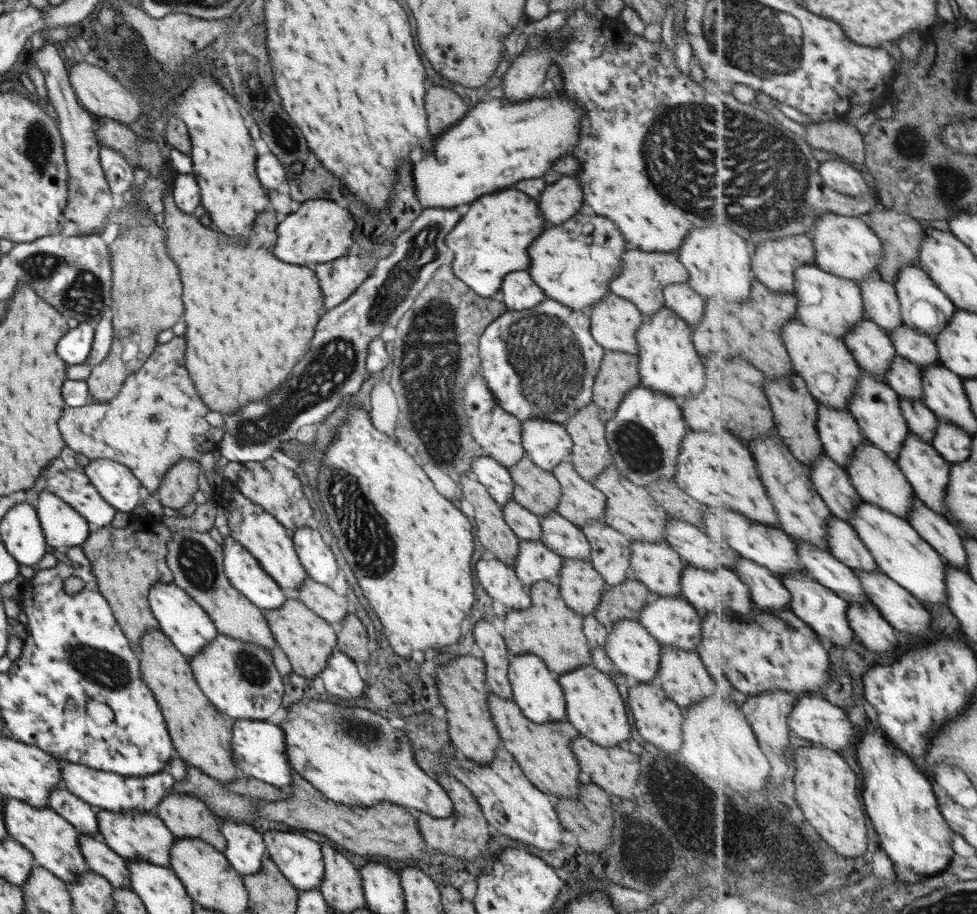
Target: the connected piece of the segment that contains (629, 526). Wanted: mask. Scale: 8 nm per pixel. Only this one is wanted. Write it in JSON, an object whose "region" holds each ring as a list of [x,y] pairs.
{"region":[[[614,466],[603,468],[603,472],[597,474],[590,484],[599,490],[606,499],[603,524],[626,535],[632,541],[641,540],[653,542],[653,544],[665,541],[663,532],[665,532],[665,522],[667,522],[669,516],[651,498],[647,490],[634,486],[625,476],[621,476]]]}

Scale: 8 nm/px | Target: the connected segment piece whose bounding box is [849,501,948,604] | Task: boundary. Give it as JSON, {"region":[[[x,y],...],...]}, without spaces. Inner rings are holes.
{"region":[[[861,502],[855,516],[849,520],[859,537],[865,541],[867,548],[875,557],[880,570],[890,576],[909,592],[912,592],[920,601],[935,604],[947,603],[947,561],[935,547],[931,546],[909,521],[887,512],[885,508]]]}

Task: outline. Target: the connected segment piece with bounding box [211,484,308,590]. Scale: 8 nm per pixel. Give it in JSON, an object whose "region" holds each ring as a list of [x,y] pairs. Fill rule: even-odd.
{"region":[[[220,486],[212,487],[211,501],[219,513],[228,519],[229,536],[249,552],[257,563],[278,585],[281,590],[297,590],[308,576],[299,563],[293,548],[291,533],[287,532],[277,520],[260,507],[249,503],[237,490],[227,492]]]}

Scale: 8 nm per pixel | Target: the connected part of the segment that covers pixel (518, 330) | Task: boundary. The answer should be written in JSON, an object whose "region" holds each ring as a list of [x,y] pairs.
{"region":[[[541,300],[533,308],[505,311],[483,330],[479,340],[481,376],[505,412],[517,420],[549,420],[563,425],[591,400],[591,386],[604,349],[591,336],[589,316],[555,300]]]}

